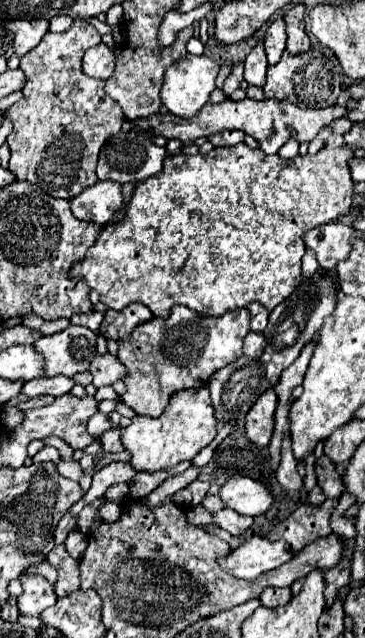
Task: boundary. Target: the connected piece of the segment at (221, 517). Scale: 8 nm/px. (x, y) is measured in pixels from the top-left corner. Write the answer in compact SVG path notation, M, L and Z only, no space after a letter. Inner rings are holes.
M228 507L222 509L222 511L218 511L218 513L214 513L214 519L216 519L216 523L218 523L222 529L230 531L232 535L242 535L242 533L244 533L246 529L250 529L252 523L254 523L252 517L238 515L236 511L230 511Z

